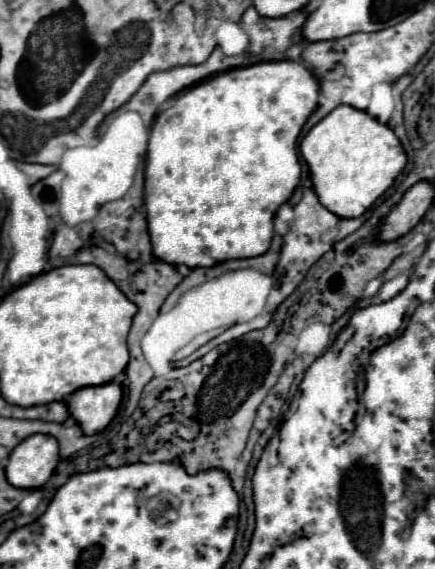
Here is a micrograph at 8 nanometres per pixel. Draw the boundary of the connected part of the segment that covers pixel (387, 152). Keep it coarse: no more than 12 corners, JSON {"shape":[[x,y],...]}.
{"shape":[[340,105],[300,143],[320,203],[360,217],[400,175],[388,125]]}

